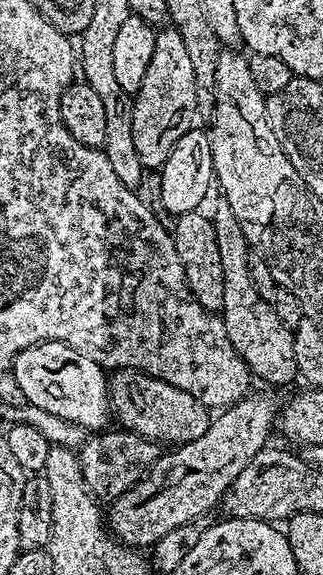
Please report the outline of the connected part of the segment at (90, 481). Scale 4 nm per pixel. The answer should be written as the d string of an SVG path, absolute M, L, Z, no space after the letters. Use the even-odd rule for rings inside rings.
M109 428L86 437L85 442L76 451L86 489L94 496L109 494L110 499L118 498L136 482L146 477L149 469L157 463L163 453L158 443L150 442L148 438L139 436L134 430L113 429Z

